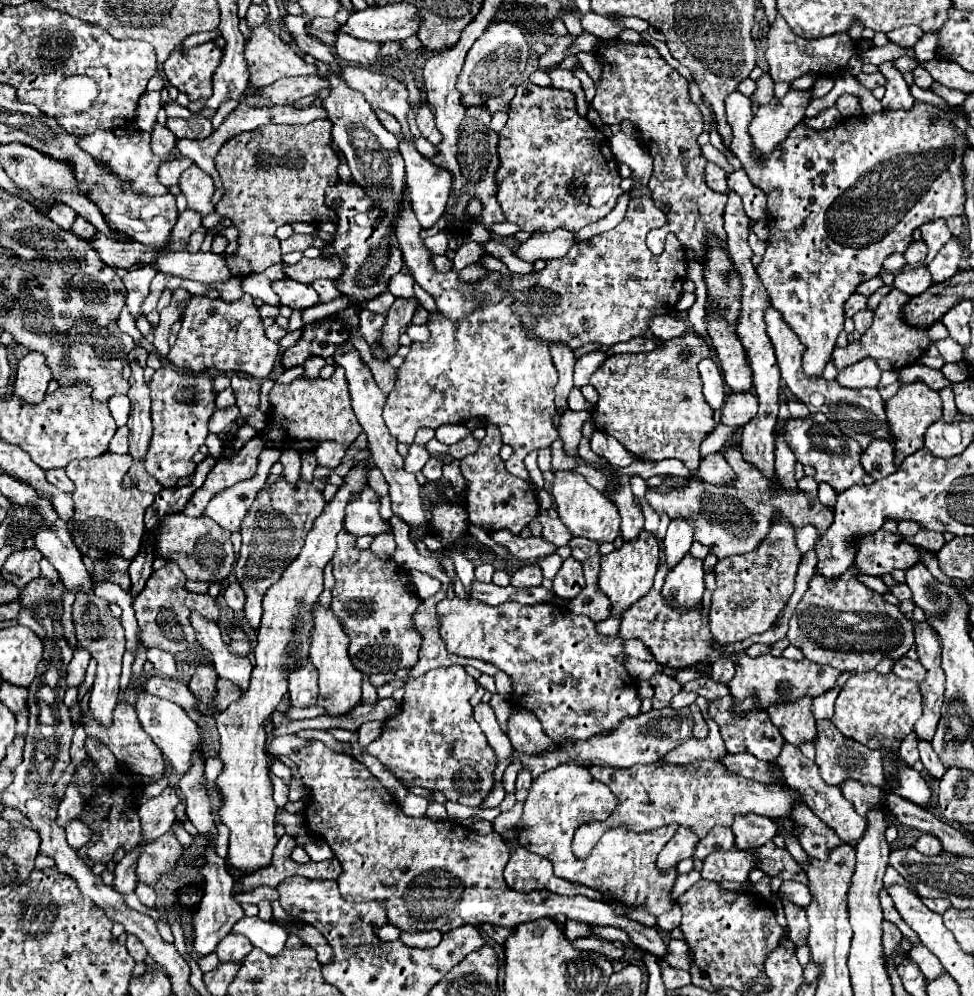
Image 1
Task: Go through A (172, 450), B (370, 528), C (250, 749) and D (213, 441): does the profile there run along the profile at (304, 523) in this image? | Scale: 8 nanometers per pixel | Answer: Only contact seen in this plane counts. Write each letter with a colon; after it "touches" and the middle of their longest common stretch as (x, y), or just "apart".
A: apart
B: apart
C: touches (286, 567)
D: apart

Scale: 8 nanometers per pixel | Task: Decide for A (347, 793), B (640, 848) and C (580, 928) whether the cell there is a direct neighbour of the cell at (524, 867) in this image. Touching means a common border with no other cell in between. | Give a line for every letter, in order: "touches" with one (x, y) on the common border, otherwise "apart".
A: touches (534, 889)
B: touches (552, 866)
C: apart

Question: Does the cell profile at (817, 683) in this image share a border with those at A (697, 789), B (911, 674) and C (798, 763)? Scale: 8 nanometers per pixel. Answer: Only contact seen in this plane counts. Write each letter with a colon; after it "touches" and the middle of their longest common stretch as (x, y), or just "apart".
A: apart
B: apart
C: apart

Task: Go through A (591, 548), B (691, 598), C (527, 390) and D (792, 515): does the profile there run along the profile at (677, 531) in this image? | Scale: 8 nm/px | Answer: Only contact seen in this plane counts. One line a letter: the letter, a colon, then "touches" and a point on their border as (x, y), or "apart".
A: apart
B: touches (678, 562)
C: apart
D: touches (688, 523)

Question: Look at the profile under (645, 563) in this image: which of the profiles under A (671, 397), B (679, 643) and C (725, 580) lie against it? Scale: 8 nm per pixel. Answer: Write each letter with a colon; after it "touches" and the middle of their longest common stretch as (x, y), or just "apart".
A: apart
B: touches (635, 602)
C: apart

